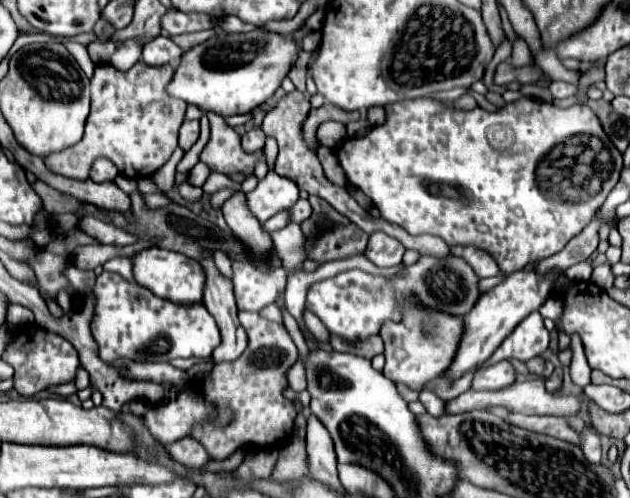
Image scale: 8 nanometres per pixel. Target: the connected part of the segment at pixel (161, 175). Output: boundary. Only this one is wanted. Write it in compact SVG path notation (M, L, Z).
M177 147L177 151L169 157L169 161L151 177L151 179L155 179L155 183L159 183L159 189L163 191L163 193L167 193L173 185L175 185L175 169L177 169L177 163L181 161L181 157L183 157L185 153Z

